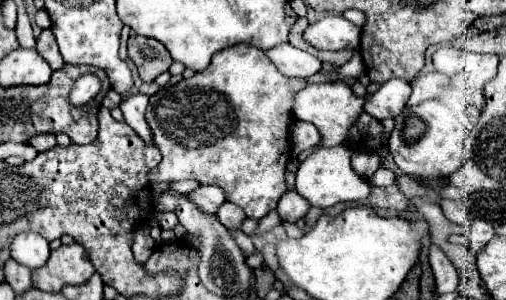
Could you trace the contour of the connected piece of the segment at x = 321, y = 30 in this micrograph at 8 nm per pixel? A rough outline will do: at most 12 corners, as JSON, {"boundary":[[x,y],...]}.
{"boundary":[[326,16],[304,30],[318,50],[360,44],[360,28],[342,16]]}

